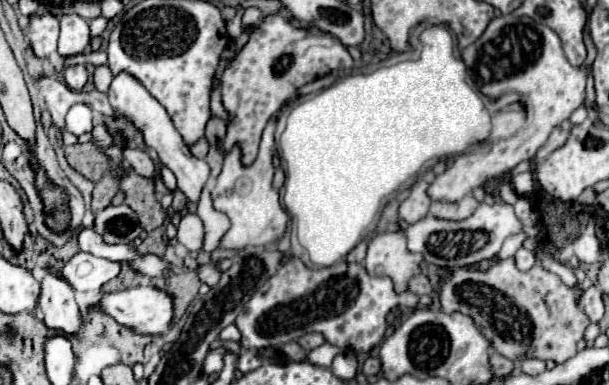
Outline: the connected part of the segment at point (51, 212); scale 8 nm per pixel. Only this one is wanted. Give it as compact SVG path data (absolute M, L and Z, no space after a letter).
M33 157L29 161L29 167L35 173L35 187L39 191L39 197L43 199L43 213L45 213L45 225L53 229L55 233L61 233L69 227L71 215L69 215L69 195L65 189L49 183L47 173L41 169L37 159Z

